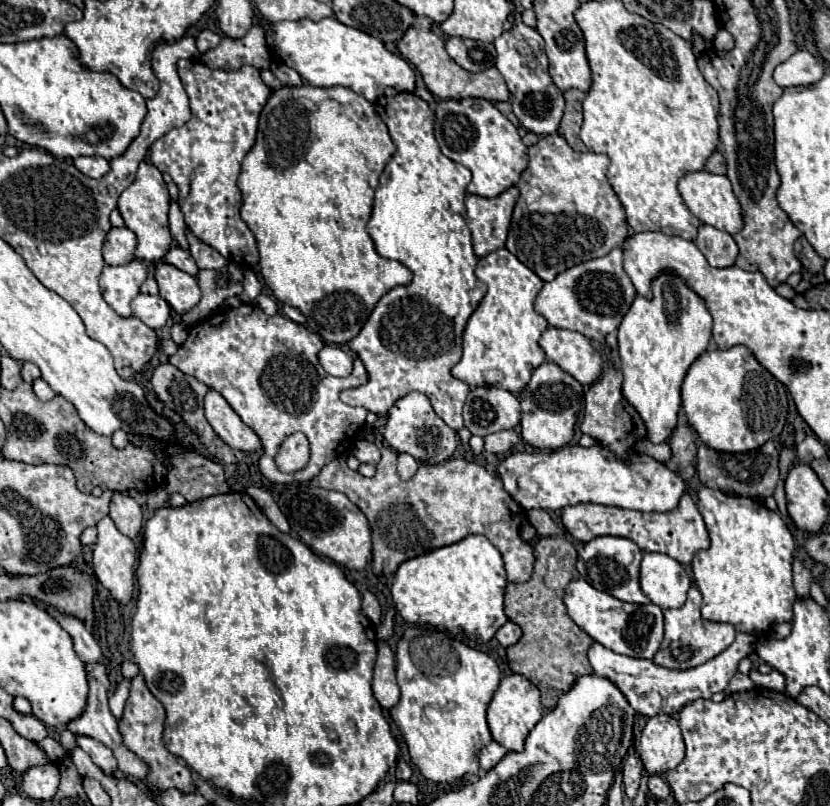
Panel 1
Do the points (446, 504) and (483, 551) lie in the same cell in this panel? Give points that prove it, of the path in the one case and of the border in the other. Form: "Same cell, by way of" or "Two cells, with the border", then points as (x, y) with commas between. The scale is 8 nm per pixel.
Two cells, with the border (418, 557), (426, 555), (426, 552), (458, 543), (469, 535), (485, 535), (501, 553), (508, 583)

